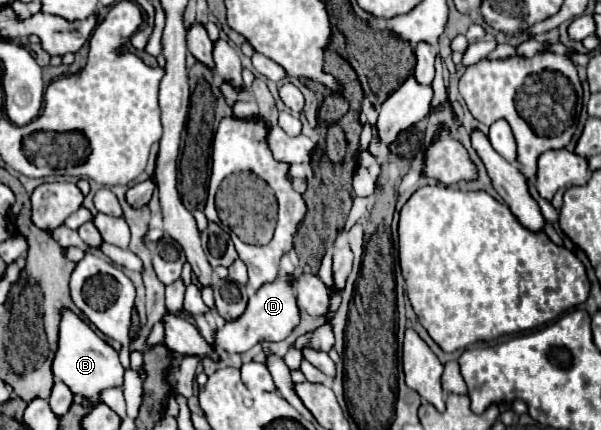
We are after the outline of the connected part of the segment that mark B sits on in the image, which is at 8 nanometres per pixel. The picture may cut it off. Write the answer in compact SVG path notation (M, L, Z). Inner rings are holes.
M63 311L61 315L61 331L59 331L59 349L53 359L53 375L61 379L69 389L79 397L85 395L91 399L91 403L99 401L99 393L109 387L121 387L123 385L123 365L119 354L109 343L105 343L95 331L79 319L71 311Z

